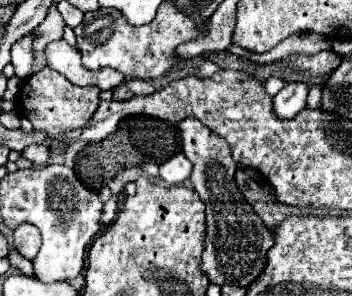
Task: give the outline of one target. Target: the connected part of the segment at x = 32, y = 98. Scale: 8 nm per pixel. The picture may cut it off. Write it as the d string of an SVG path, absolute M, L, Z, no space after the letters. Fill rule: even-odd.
M45 67L41 73L27 77L21 85L21 93L17 97L19 115L31 119L35 131L45 131L51 137L59 137L65 131L81 129L87 125L89 117L97 111L99 105L99 89L97 87L79 87L69 83L61 73Z

